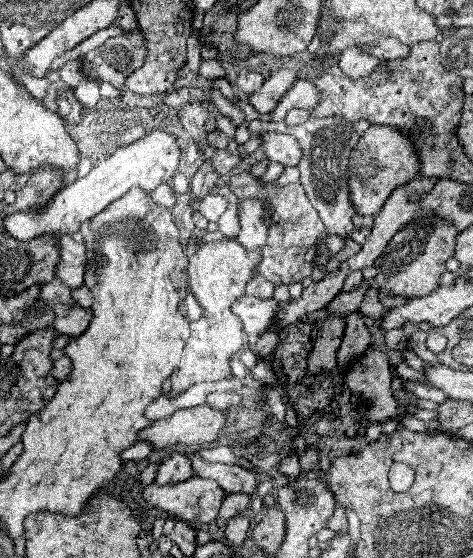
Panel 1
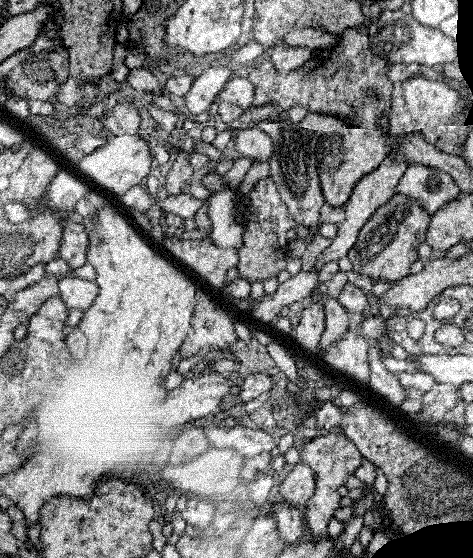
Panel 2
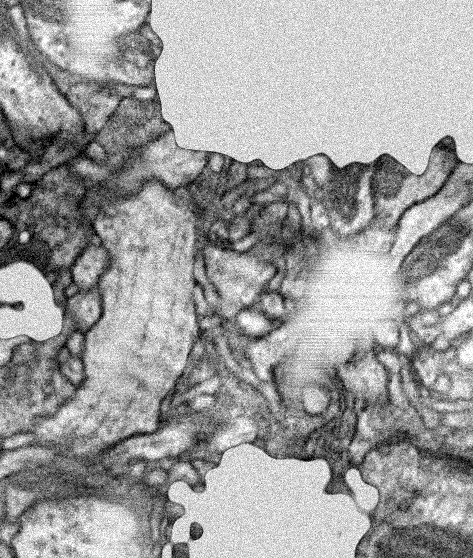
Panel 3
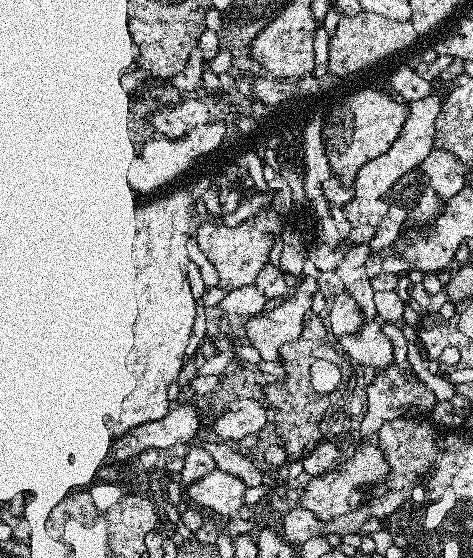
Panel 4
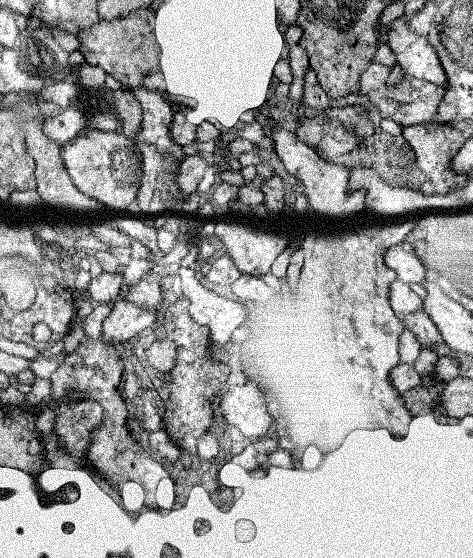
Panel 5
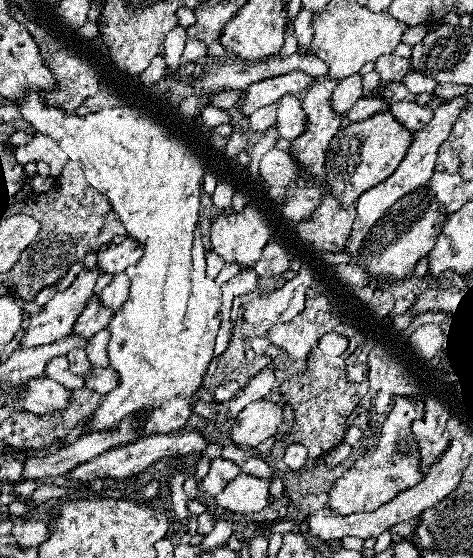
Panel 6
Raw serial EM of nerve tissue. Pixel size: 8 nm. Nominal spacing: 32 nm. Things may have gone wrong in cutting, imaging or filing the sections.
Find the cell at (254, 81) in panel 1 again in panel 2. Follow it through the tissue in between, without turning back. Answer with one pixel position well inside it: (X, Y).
(176, 86)

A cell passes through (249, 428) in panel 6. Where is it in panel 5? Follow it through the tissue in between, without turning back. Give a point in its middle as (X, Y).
(244, 407)

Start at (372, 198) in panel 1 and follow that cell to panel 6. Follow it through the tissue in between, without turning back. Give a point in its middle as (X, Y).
(363, 154)

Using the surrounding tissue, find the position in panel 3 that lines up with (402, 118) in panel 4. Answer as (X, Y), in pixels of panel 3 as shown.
(452, 164)

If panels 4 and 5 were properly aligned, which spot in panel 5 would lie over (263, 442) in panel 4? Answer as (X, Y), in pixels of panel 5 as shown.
(220, 433)

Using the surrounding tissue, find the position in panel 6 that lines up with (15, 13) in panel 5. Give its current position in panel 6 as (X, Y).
(472, 9)

